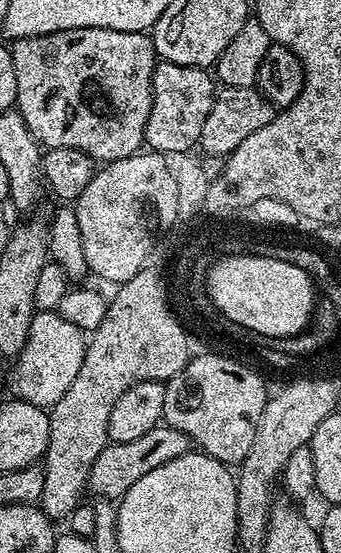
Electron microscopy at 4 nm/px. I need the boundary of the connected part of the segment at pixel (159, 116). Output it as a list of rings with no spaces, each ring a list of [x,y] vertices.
[[[163,60],[155,63],[152,74],[152,110],[148,114],[145,147],[167,157],[177,152],[190,152],[199,147],[200,130],[212,110],[216,95],[216,80],[207,69],[196,66],[176,66]]]

